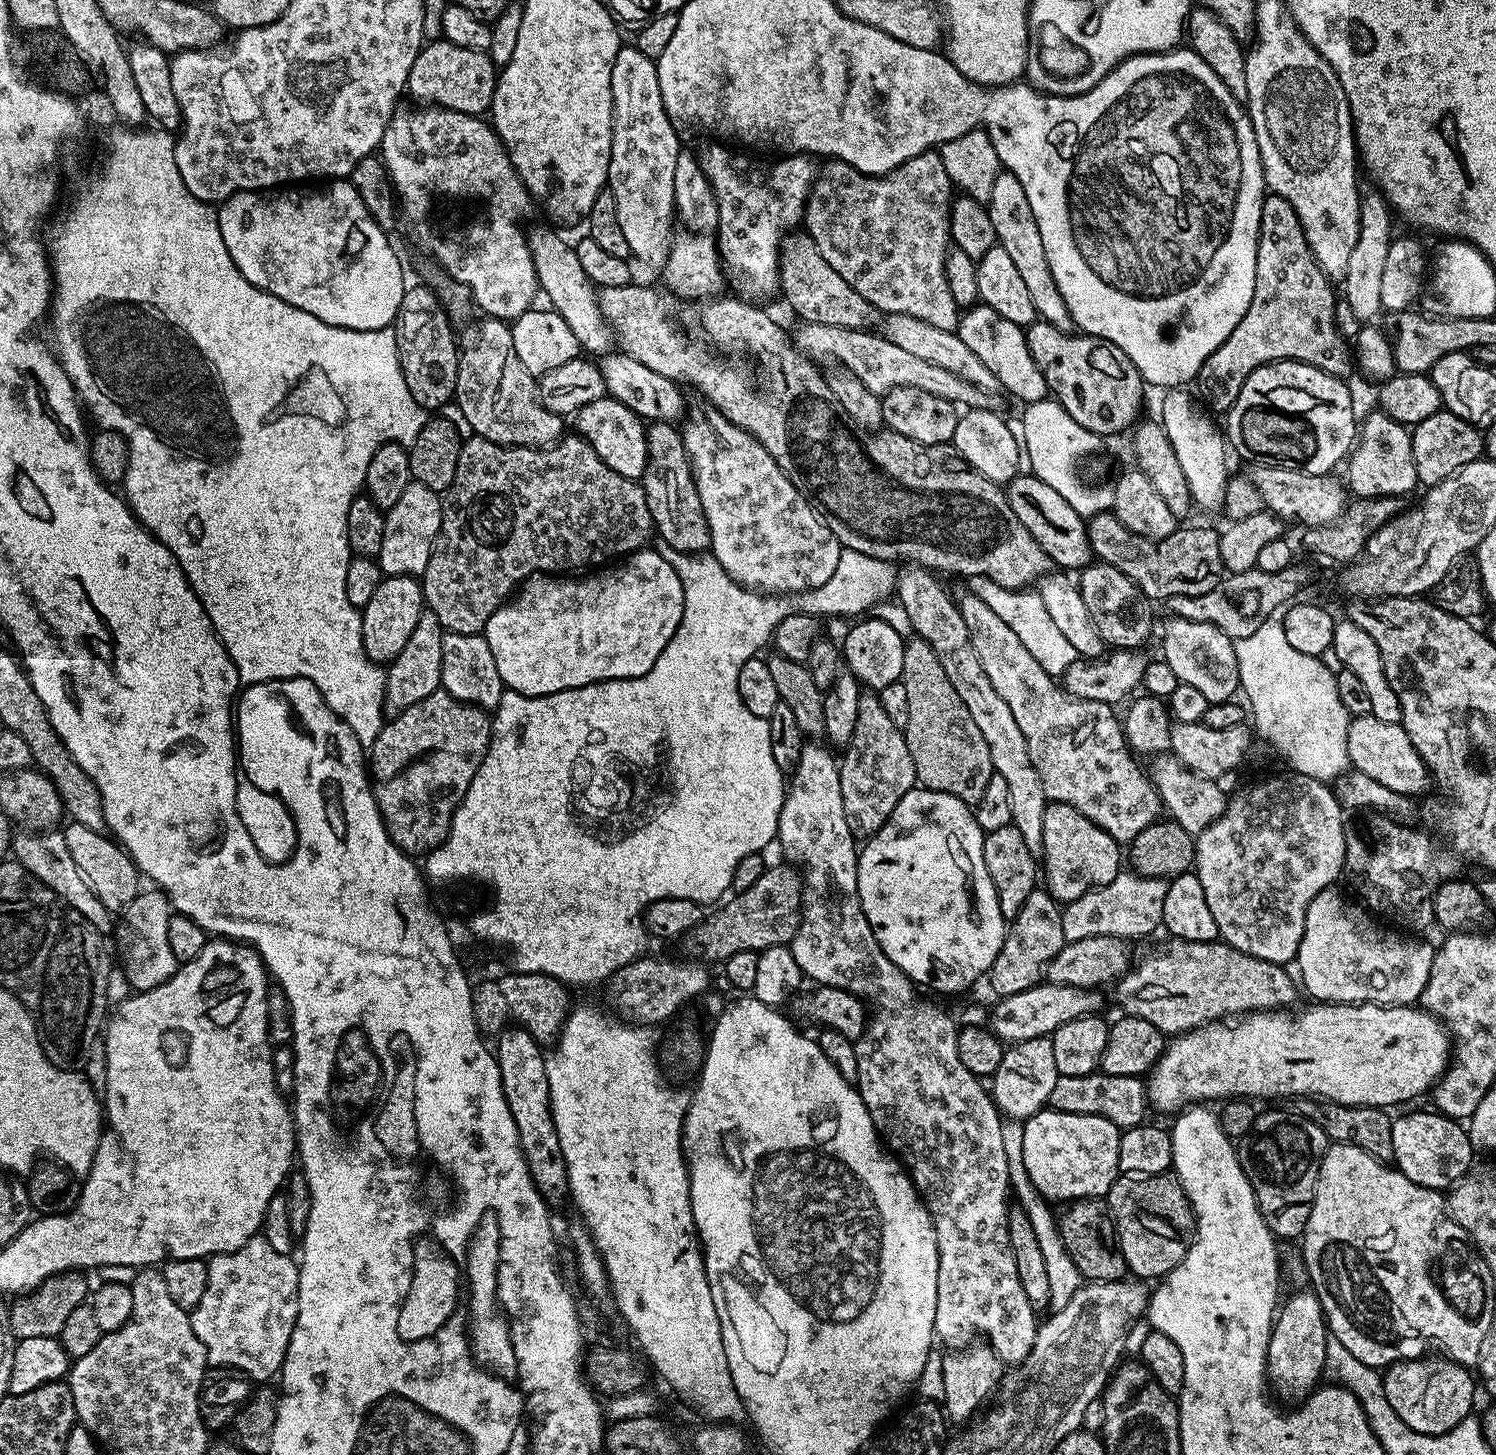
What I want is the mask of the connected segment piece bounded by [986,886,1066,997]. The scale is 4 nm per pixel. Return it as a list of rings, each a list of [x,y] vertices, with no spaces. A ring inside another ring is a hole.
[[[1036,887],[1022,902],[1022,910],[1007,925],[1002,942],[1002,950],[998,950],[998,958],[994,958],[992,969],[986,974],[986,980],[992,983],[997,997],[1018,994],[1022,990],[1032,988],[1041,983],[1050,958],[1062,950],[1066,943],[1062,934],[1062,908],[1048,891]]]

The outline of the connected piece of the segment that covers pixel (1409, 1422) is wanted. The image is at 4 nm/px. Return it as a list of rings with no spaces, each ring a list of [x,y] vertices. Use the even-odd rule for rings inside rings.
[[[1443,1358],[1444,1360],[1428,1359],[1399,1360],[1396,1364],[1392,1364],[1383,1373],[1384,1389],[1390,1406],[1394,1406],[1394,1414],[1398,1414],[1398,1418],[1402,1418],[1402,1422],[1406,1422],[1406,1426],[1410,1426],[1410,1430],[1427,1436],[1441,1436],[1454,1430],[1454,1426],[1458,1426],[1458,1422],[1462,1422],[1467,1416],[1473,1415],[1472,1403],[1476,1400],[1478,1384],[1474,1376],[1474,1381],[1472,1381],[1472,1376],[1468,1373],[1471,1371],[1465,1365],[1457,1364],[1451,1358]]]

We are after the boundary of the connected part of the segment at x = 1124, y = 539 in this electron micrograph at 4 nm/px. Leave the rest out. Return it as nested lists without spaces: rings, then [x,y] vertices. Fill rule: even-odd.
[[[1111,510],[1091,517],[1087,526],[1093,557],[1122,570],[1122,574],[1153,602],[1167,602],[1172,596],[1206,594],[1206,590],[1214,590],[1226,575],[1220,560],[1220,532],[1217,529],[1180,526],[1166,538],[1151,540],[1126,530]]]

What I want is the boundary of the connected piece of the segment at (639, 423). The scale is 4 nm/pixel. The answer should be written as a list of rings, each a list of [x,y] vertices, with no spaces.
[[[607,394],[598,402],[589,402],[587,406],[582,406],[582,410],[578,410],[574,414],[575,420],[575,435],[590,442],[590,446],[594,446],[598,458],[602,458],[602,462],[606,462],[606,466],[610,466],[610,470],[618,470],[618,474],[622,474],[622,478],[631,480],[640,480],[643,477],[648,461],[648,451],[646,450],[648,429],[645,421],[633,414],[626,406],[622,406],[622,402],[613,400]]]

